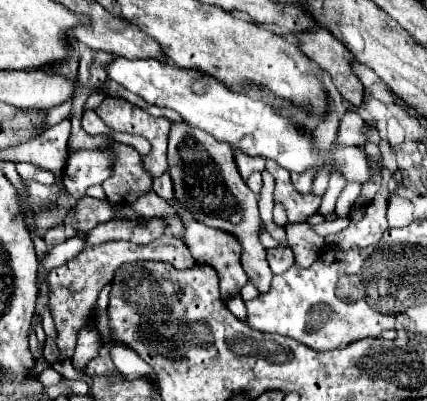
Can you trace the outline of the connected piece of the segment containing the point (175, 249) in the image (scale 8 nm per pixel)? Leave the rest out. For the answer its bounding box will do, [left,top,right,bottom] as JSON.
[47,235,195,358]

